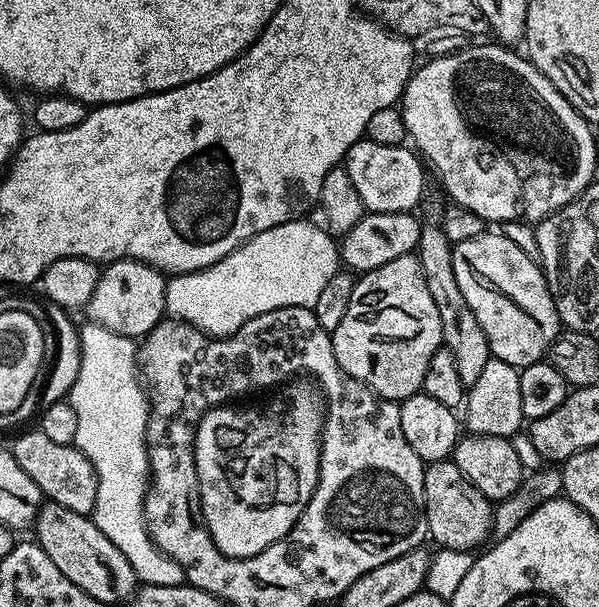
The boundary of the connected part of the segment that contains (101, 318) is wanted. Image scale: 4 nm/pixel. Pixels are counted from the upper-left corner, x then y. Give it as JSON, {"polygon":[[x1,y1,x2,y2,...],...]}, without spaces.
{"polygon":[[111,260,99,271,88,303,89,319,121,336,145,337,168,312,168,280,159,269,142,260]]}

